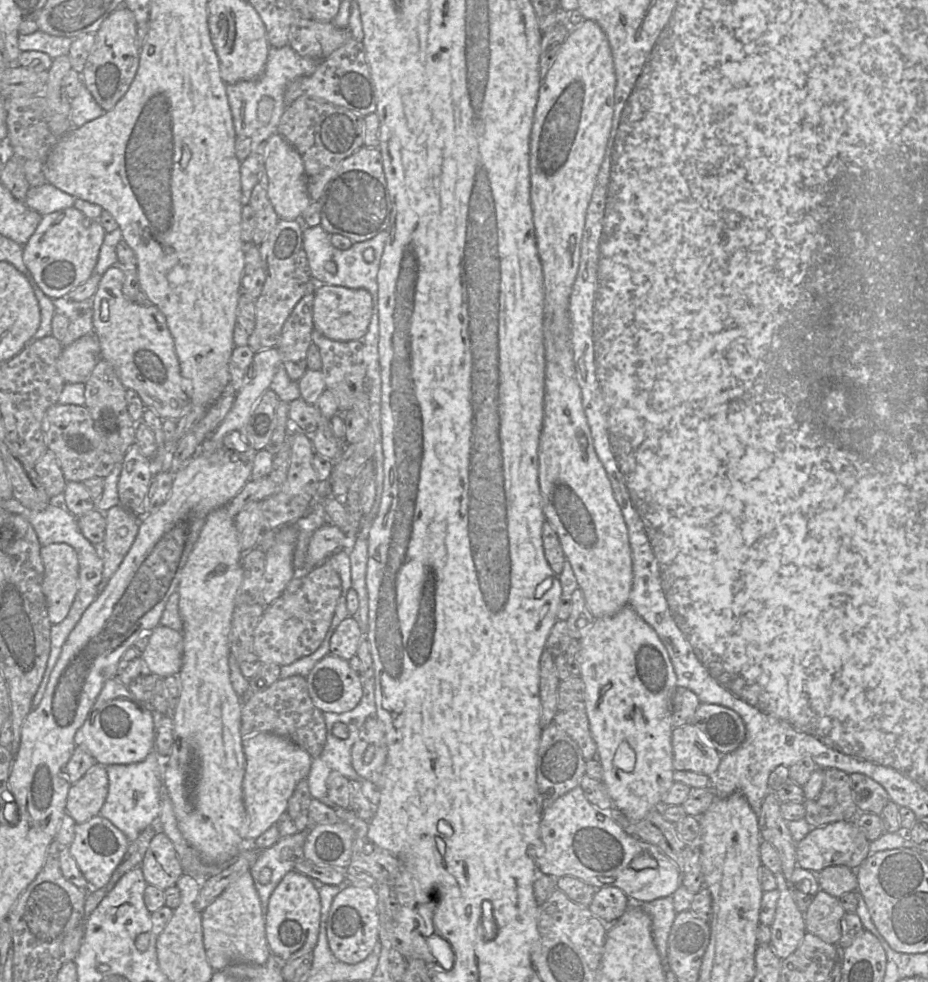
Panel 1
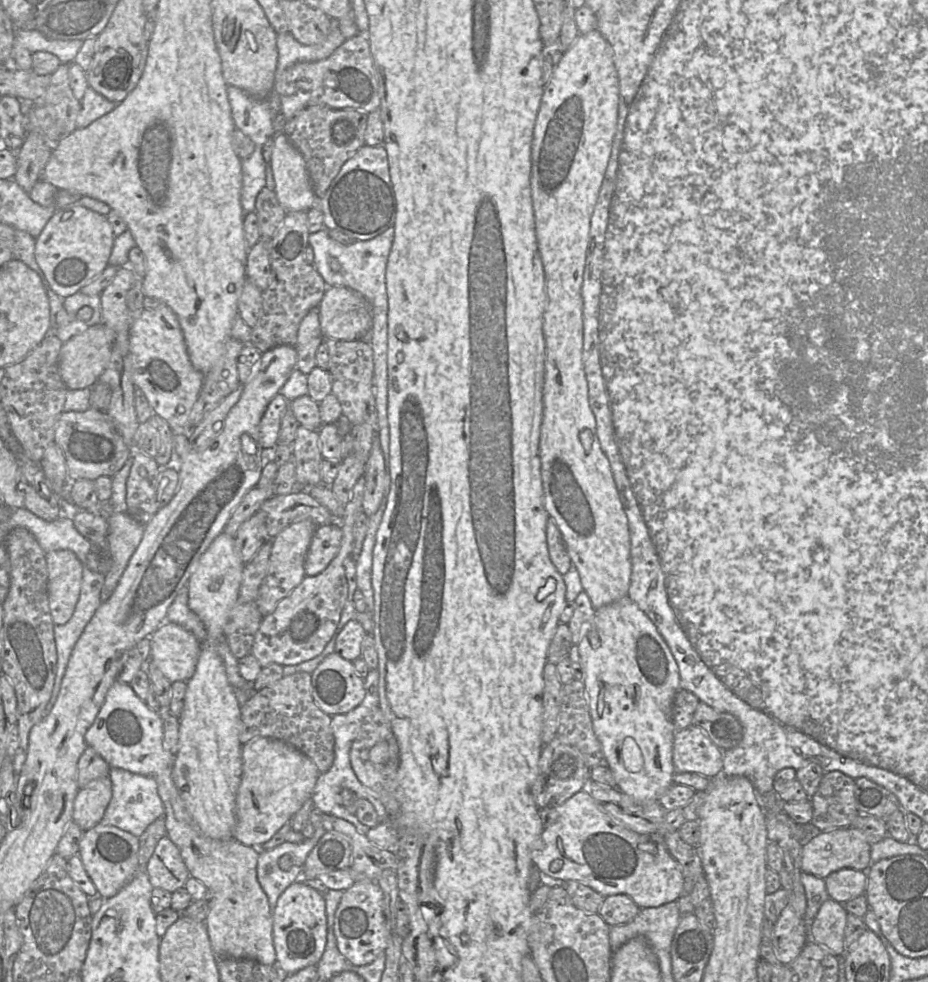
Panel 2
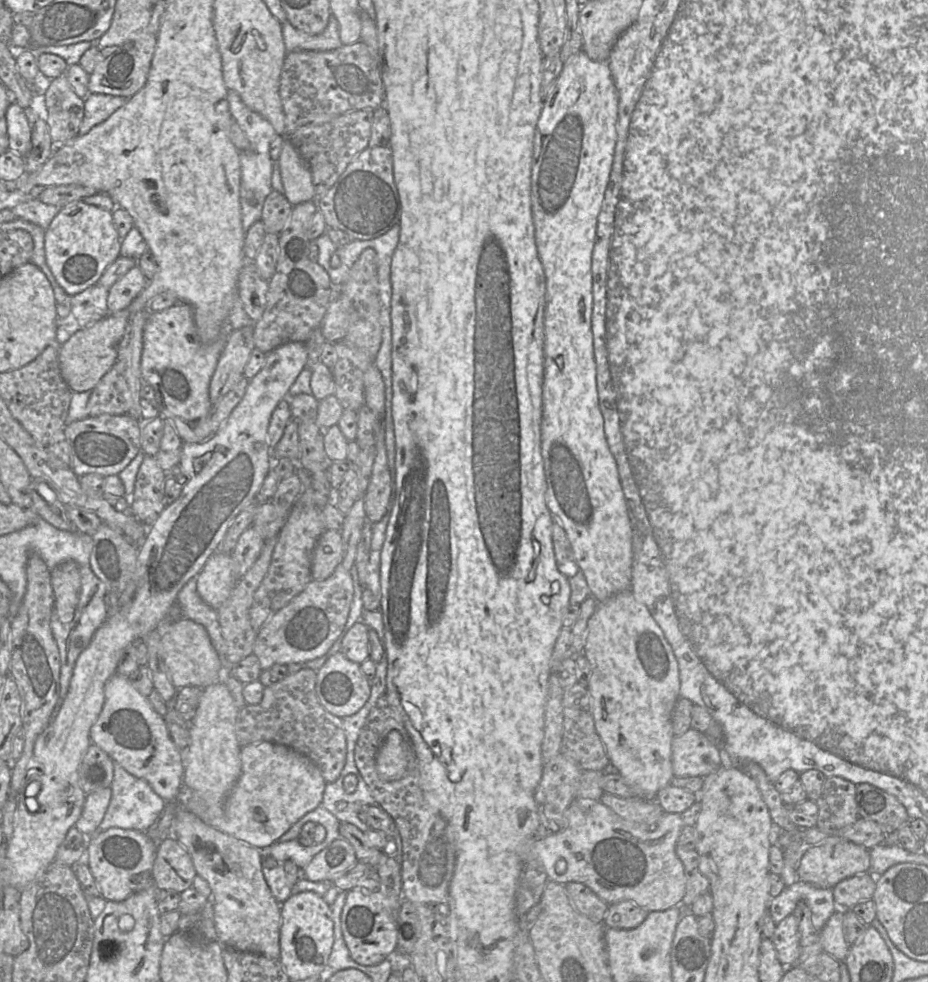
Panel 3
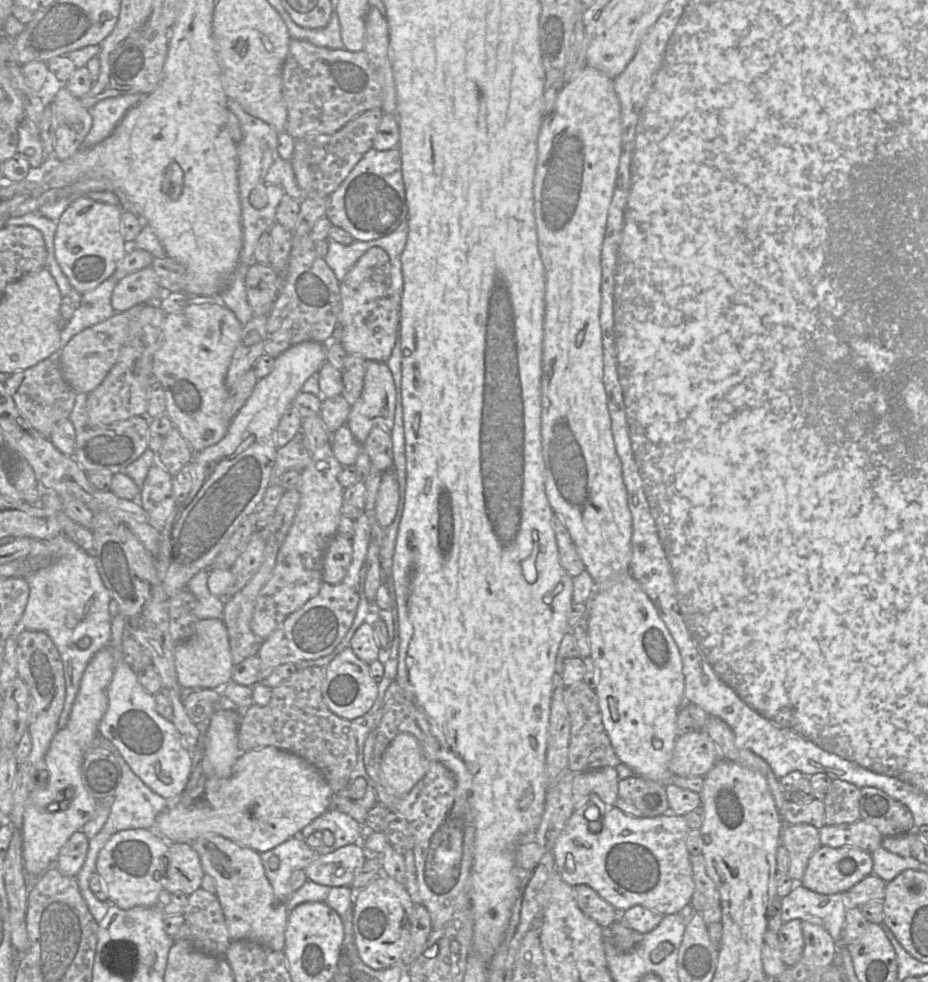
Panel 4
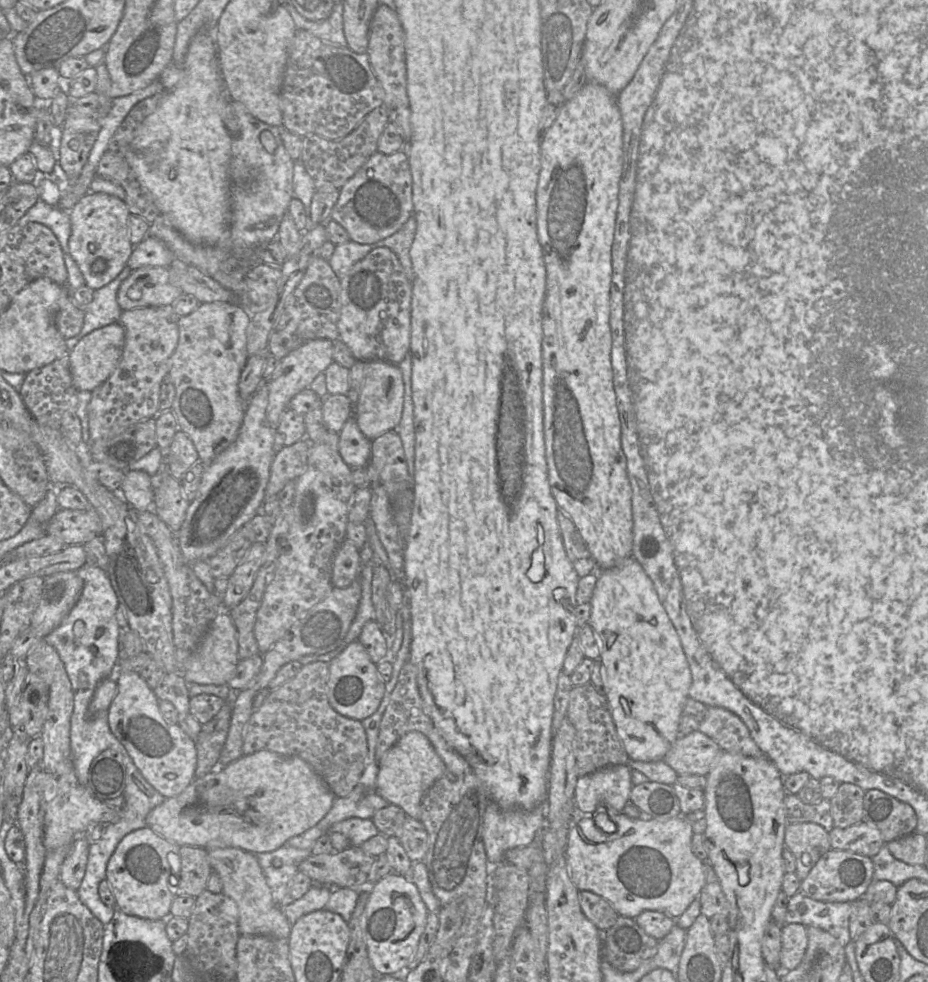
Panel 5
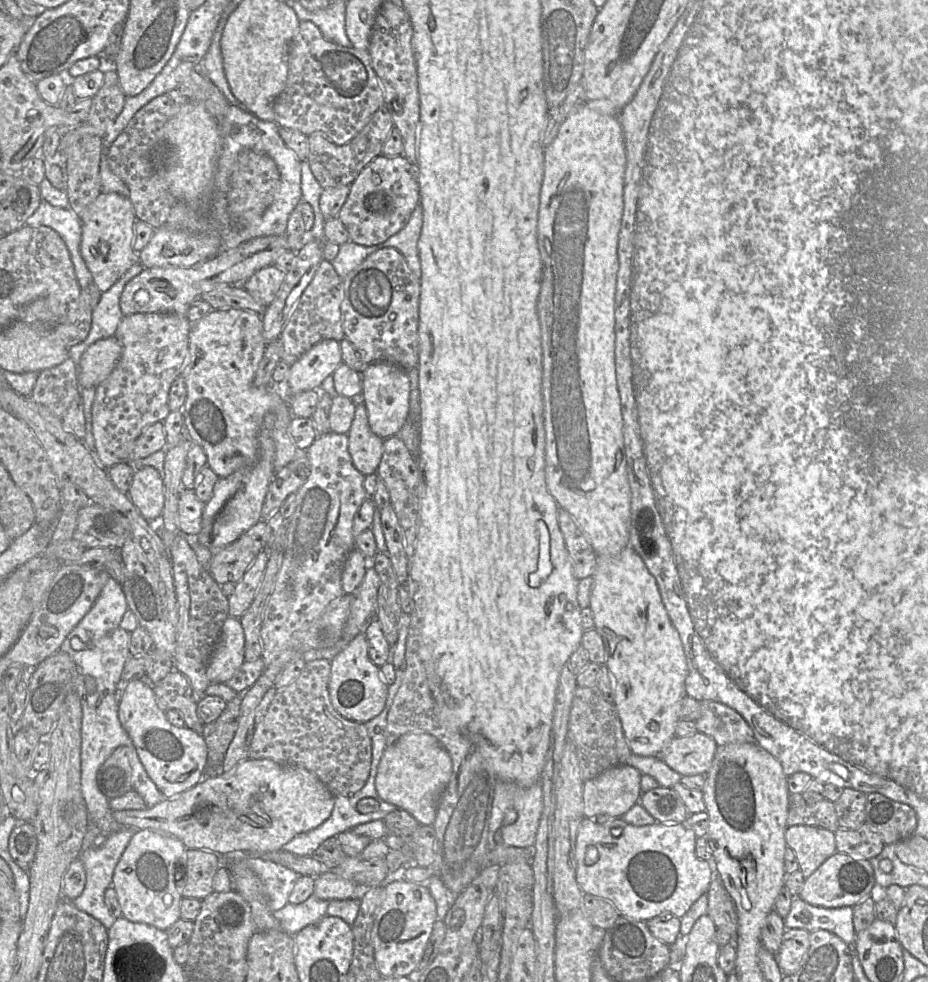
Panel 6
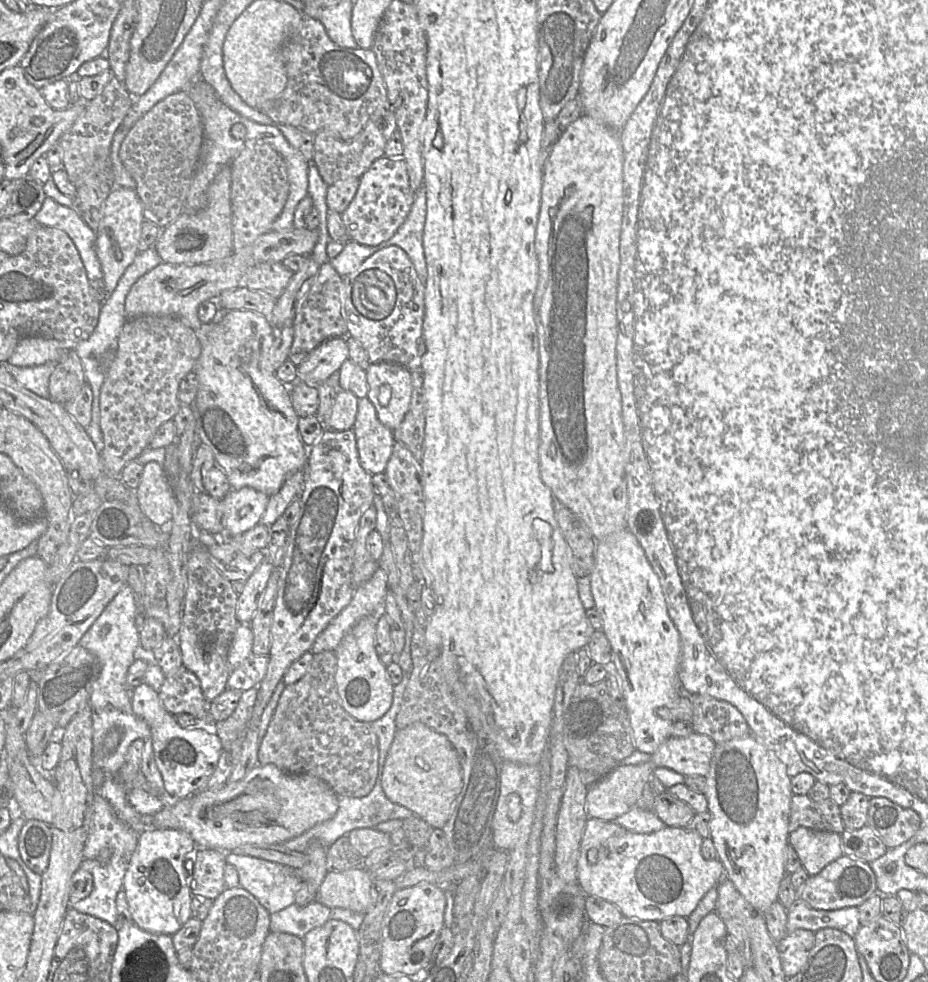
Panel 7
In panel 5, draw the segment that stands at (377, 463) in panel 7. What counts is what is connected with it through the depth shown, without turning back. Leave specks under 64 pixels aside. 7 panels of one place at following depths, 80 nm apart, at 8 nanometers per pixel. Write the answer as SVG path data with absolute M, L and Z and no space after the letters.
M353 415L339 433L338 451L351 468L364 468L371 460L371 441L363 435Z

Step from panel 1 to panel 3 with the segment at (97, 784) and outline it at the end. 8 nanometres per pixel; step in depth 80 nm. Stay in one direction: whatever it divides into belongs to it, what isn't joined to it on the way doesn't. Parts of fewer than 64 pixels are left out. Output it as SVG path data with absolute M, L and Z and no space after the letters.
M103 788L86 795L80 818L75 826L88 838L94 836L101 824L111 799L111 788Z

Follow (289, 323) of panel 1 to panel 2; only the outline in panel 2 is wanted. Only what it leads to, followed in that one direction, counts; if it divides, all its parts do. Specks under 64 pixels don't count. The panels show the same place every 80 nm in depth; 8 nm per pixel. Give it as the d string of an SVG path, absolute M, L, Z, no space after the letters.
M313 309L303 318L299 326L297 342L294 346L297 351L294 369L309 374L316 367L316 352L322 341L318 311Z

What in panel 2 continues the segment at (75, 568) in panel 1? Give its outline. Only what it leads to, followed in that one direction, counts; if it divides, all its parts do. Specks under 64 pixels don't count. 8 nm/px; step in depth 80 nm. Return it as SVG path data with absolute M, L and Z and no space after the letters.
M70 550L52 551L45 558L51 616L54 624L64 625L71 619L79 600L82 563Z

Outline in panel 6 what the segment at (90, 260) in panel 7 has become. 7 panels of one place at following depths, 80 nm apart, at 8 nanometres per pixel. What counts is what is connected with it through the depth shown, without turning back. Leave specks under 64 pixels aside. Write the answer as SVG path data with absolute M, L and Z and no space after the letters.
M41 199L37 210L26 220L28 226L45 225L59 233L65 241L76 268L81 288L93 282L93 276L80 252L82 221L72 208L60 208Z

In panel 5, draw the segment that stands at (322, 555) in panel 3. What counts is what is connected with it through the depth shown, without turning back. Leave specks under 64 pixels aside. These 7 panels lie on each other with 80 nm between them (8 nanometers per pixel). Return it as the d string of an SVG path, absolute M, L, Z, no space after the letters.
M345 539L337 548L331 572L333 587L344 588L359 578L362 563L357 547L348 539Z

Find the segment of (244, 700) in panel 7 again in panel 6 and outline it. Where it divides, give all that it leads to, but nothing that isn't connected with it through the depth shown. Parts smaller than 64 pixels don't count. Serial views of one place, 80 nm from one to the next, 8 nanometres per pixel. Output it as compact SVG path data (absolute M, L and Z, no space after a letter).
M239 692L229 702L215 721L205 724L202 736L207 746L207 770L205 776L219 773L227 749L238 728L241 702L245 692Z

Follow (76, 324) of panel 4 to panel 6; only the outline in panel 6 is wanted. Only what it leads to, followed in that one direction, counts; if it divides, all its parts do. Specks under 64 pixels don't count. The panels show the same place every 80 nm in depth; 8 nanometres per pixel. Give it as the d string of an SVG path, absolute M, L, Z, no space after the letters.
M137 260L111 288L102 292L99 303L92 311L92 324L89 334L82 342L69 348L69 355L77 365L81 356L90 345L100 339L115 335L124 316L120 307L120 298L125 285L141 273L144 268Z

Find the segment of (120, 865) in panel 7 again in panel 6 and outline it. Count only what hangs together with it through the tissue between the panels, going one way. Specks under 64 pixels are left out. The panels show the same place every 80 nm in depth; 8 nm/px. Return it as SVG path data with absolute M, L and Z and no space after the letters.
M124 829L111 834L100 846L93 846L84 849L80 855L80 859L86 871L86 884L82 894L74 900L74 905L79 910L91 915L100 921L107 929L115 922L115 917L105 904L104 894L106 889L112 887L113 874L115 868L129 844L134 830L139 829Z

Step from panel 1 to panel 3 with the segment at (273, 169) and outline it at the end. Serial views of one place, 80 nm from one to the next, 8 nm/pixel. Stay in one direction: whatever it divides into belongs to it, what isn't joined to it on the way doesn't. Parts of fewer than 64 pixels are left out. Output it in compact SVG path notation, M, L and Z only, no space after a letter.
M288 137L284 138L278 164L283 194L293 206L316 198L308 165Z

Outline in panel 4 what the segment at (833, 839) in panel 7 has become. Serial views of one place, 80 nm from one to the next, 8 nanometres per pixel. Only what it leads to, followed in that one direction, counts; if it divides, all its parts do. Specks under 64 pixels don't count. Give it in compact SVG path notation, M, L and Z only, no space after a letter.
M807 823L785 824L781 833L781 844L789 853L787 875L796 883L801 883L810 857L822 845L819 829Z

